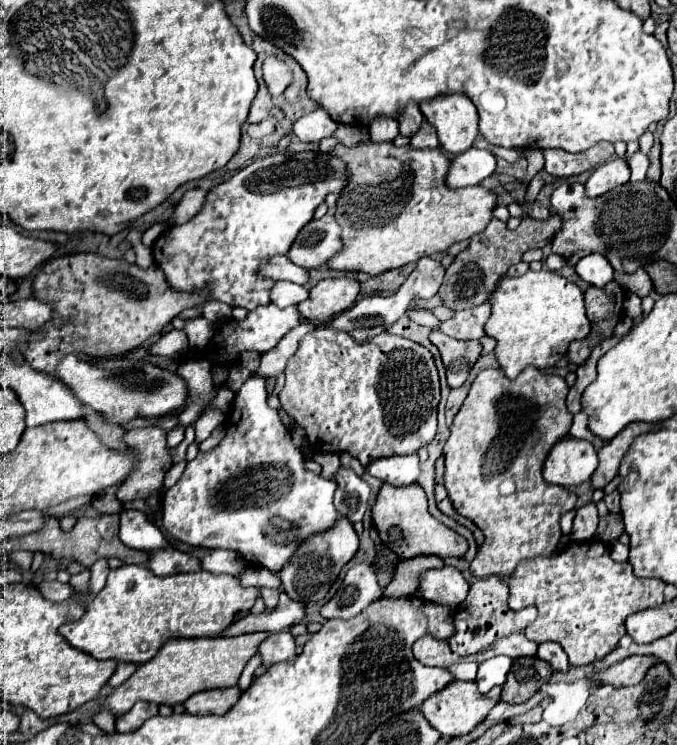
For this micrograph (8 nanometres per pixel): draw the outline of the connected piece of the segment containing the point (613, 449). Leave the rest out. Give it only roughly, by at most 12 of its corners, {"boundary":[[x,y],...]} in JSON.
{"boundary":[[633,422],[599,450],[591,476],[595,490],[605,488],[633,440],[653,424]]}

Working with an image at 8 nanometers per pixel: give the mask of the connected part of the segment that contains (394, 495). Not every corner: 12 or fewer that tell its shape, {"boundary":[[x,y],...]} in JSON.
{"boundary":[[383,484],[371,516],[399,558],[461,558],[419,484]]}

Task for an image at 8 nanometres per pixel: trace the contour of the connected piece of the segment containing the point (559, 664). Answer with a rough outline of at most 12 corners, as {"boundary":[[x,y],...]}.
{"boundary":[[555,642],[541,644],[537,658],[555,672],[569,668],[563,648]]}

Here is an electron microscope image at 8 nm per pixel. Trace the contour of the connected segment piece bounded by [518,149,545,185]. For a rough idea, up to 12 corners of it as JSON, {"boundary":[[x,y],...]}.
{"boundary":[[537,149],[527,152],[527,174],[521,184],[529,184],[543,168],[545,160]]}

